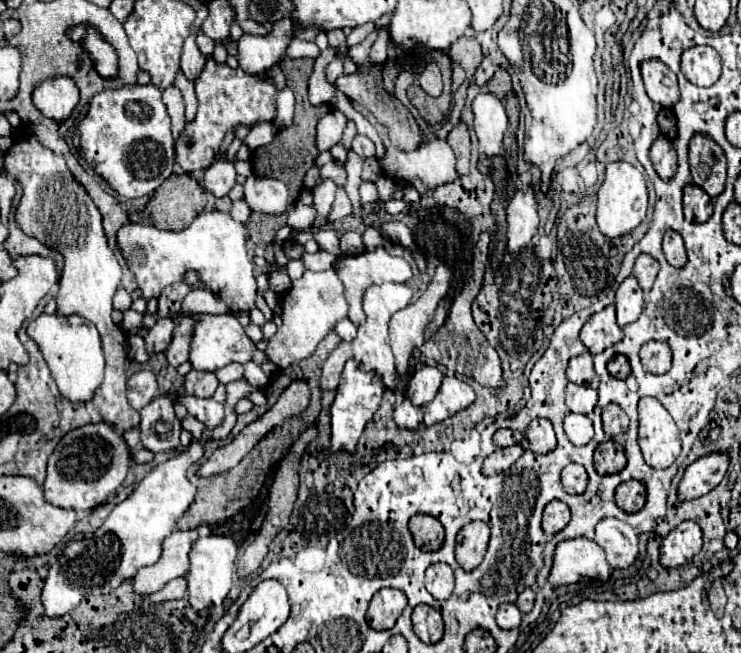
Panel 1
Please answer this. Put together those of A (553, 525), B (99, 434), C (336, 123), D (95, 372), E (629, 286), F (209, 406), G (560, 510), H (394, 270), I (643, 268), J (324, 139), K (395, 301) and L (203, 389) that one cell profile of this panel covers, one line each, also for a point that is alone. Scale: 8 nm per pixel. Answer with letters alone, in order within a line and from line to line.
A G
B
C J
D
E
F
H
I
K
L

